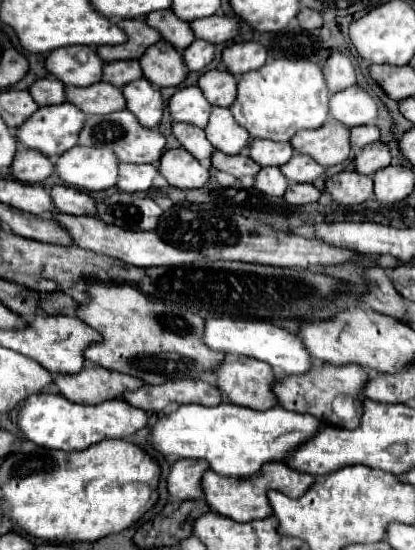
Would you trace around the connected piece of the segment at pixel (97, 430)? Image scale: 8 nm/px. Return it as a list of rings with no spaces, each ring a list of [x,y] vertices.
[[[31,394],[23,400],[17,418],[21,434],[43,448],[55,448],[63,452],[85,450],[107,438],[129,438],[133,432],[147,424],[147,414],[121,398],[113,398],[99,404],[77,404],[69,402],[59,394]]]

